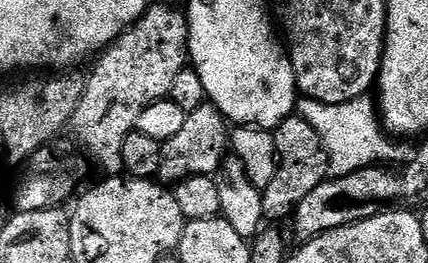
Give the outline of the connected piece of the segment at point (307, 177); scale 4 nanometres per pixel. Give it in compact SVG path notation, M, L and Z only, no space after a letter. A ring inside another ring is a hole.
M296 114L288 116L278 128L272 129L275 142L275 154L277 165L275 166L275 178L271 178L271 186L263 189L263 210L265 220L269 222L281 222L284 218L292 217L294 210L319 186L319 182L327 179L329 170L329 155L325 153L323 142L319 134L315 134L315 126Z

